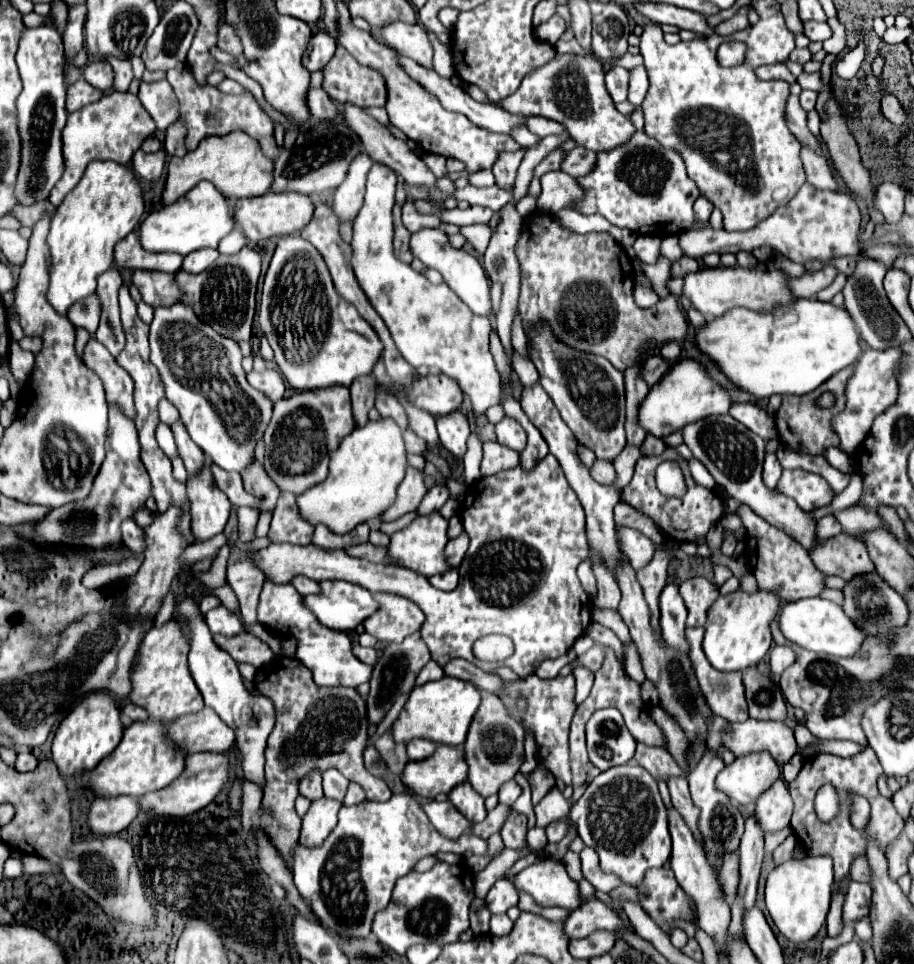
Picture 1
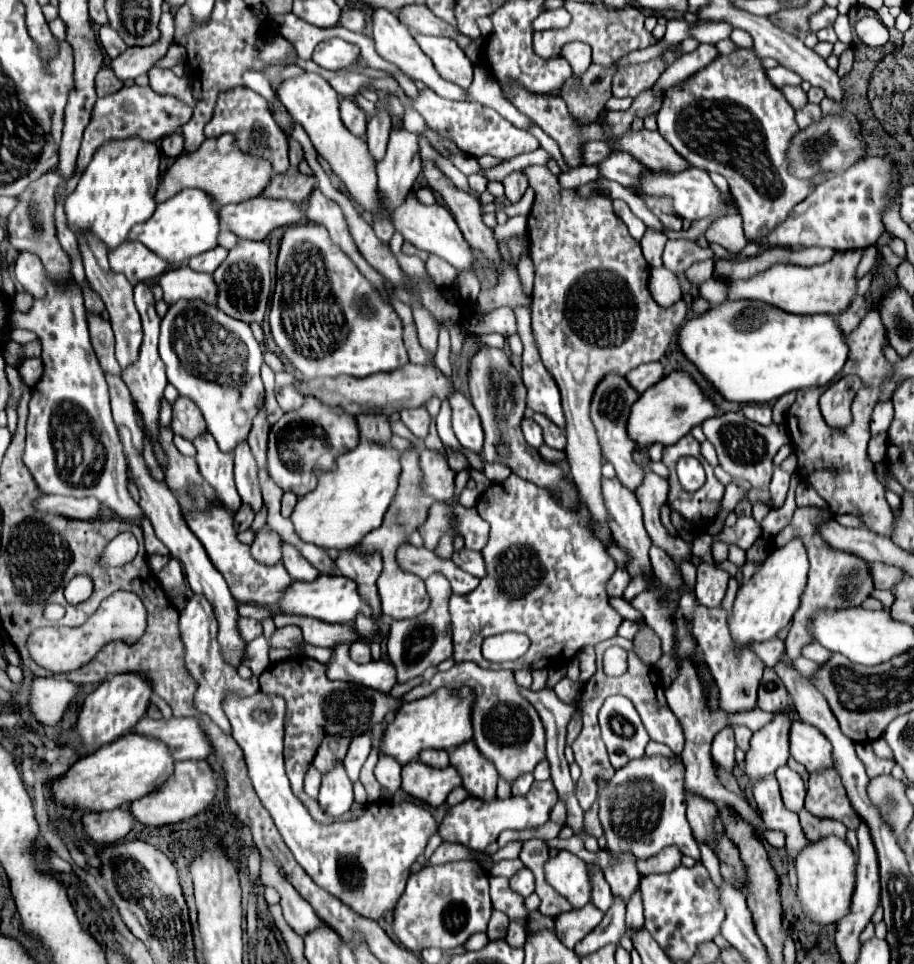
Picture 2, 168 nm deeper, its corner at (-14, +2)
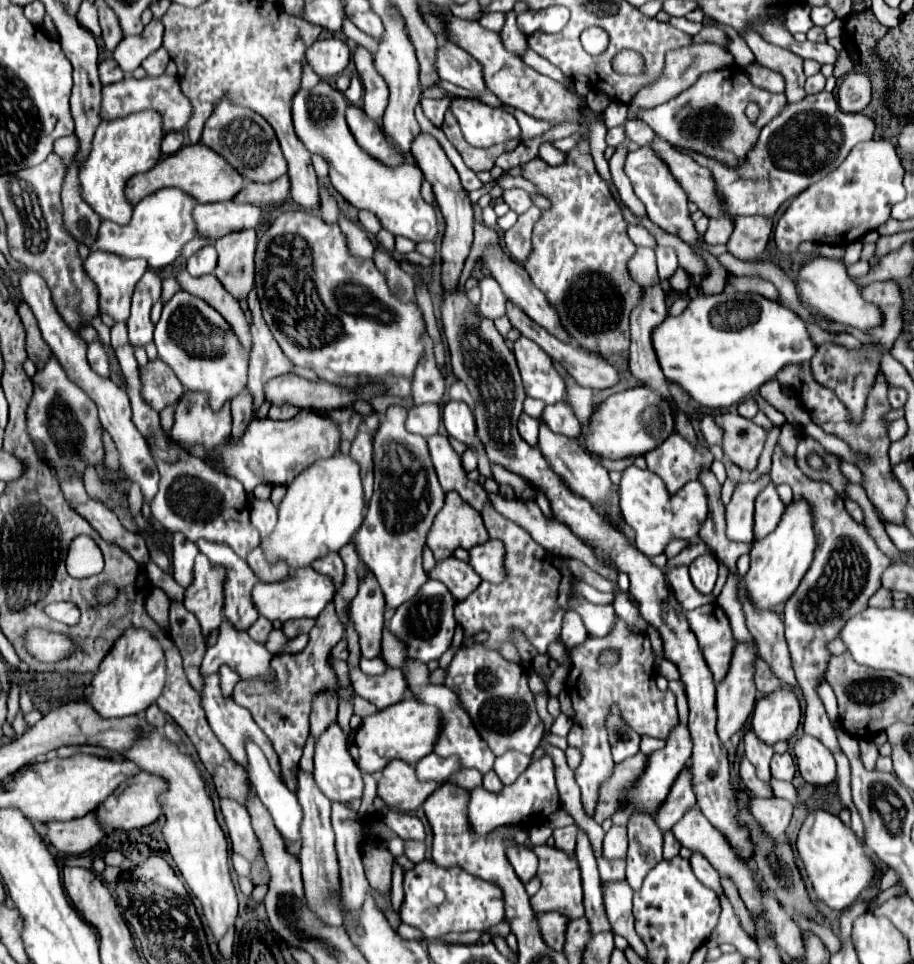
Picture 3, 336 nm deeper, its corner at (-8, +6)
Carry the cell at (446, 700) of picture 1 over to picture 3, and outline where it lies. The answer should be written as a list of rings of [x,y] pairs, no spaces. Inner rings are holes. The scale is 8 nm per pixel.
[[[404,698],[398,704],[392,704],[368,718],[364,718],[362,726],[356,734],[352,734],[350,754],[358,764],[362,774],[382,772],[392,760],[406,760],[408,764],[416,764],[420,758],[428,756],[442,732],[442,714],[436,706],[424,704],[418,698]]]

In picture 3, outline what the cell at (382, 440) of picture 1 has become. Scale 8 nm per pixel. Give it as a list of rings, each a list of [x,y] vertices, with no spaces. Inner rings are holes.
[[[336,454],[332,458],[324,458],[320,462],[314,462],[308,470],[304,470],[304,474],[300,474],[300,478],[296,478],[296,482],[292,482],[292,486],[288,486],[288,492],[278,506],[280,518],[278,518],[276,534],[272,534],[268,542],[262,540],[260,546],[264,546],[268,558],[272,560],[284,558],[292,568],[310,566],[310,562],[322,556],[324,552],[340,550],[350,542],[352,534],[364,524],[364,506],[366,506],[366,500],[364,500],[358,462],[352,460],[348,454]]]

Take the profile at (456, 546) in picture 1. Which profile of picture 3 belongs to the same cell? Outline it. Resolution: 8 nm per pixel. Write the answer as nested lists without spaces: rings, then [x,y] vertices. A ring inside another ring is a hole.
[[[446,494],[444,508],[434,518],[426,536],[426,544],[434,558],[448,558],[456,548],[470,550],[486,540],[488,532],[478,510],[468,506],[458,494]]]

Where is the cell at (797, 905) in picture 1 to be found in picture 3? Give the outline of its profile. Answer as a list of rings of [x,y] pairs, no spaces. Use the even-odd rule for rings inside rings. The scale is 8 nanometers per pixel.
[[[816,810],[804,820],[798,832],[796,850],[804,864],[806,878],[810,880],[818,900],[822,900],[832,910],[848,908],[874,876],[874,862],[864,852],[860,840],[852,834],[848,826],[840,822],[838,816],[830,812]]]

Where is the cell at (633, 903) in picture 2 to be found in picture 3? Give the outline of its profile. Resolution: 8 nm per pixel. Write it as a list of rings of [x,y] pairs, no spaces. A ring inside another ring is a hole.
[[[632,814],[632,826],[628,826],[630,836],[630,848],[628,848],[628,860],[626,860],[626,882],[632,890],[640,890],[642,880],[646,874],[662,860],[662,832],[660,828],[644,828],[648,816],[644,814]]]

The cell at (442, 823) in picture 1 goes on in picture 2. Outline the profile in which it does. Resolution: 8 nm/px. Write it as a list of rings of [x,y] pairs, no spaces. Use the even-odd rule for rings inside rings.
[[[536,780],[530,788],[528,796],[510,796],[506,800],[494,798],[494,802],[482,802],[480,798],[466,798],[464,802],[452,806],[448,814],[444,816],[444,822],[440,826],[440,836],[448,842],[460,842],[468,846],[470,850],[484,852],[488,844],[498,840],[498,834],[502,830],[526,830],[536,828],[548,822],[552,806],[558,802],[558,792],[554,790],[554,784],[550,780]]]

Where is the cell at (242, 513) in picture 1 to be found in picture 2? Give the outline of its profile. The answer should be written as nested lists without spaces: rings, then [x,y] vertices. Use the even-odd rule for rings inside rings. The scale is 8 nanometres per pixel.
[[[262,528],[256,534],[256,540],[250,548],[254,560],[262,562],[262,564],[278,564],[282,554],[280,554],[280,536],[270,530],[270,528]]]

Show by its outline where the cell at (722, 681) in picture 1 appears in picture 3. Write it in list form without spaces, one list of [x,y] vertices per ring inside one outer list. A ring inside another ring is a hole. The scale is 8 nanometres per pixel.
[[[718,604],[700,606],[686,614],[692,632],[700,642],[700,650],[714,674],[714,682],[720,684],[730,670],[734,654],[734,636],[730,630],[728,616]]]

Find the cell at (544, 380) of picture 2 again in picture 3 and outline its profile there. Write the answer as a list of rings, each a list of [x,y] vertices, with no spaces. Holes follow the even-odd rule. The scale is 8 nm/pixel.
[[[520,336],[514,342],[514,356],[522,374],[526,396],[546,404],[564,400],[564,380],[556,372],[552,358],[548,358],[548,354],[544,354],[536,342]]]

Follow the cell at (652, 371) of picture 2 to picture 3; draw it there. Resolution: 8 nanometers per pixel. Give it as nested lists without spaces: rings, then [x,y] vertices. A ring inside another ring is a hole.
[[[508,302],[506,316],[510,318],[512,326],[514,326],[514,328],[518,328],[518,330],[522,332],[522,336],[526,336],[526,338],[534,340],[534,342],[536,342],[544,352],[548,352],[554,360],[558,360],[558,362],[560,362],[560,364],[562,364],[562,366],[572,374],[572,378],[574,378],[580,386],[588,386],[588,388],[592,388],[592,390],[606,390],[606,388],[614,388],[614,386],[618,386],[618,384],[626,378],[626,374],[624,374],[622,370],[618,370],[616,366],[612,366],[610,362],[606,362],[604,358],[598,358],[598,356],[586,354],[586,350],[580,350],[576,344],[566,344],[566,342],[558,340],[556,336],[548,334],[540,324],[532,322],[532,320],[522,312],[522,310],[518,310],[516,306],[510,306],[510,302]]]

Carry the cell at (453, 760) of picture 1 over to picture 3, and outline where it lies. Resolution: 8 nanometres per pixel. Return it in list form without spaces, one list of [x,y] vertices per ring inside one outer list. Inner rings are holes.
[[[392,760],[378,774],[378,794],[382,796],[382,800],[390,808],[406,812],[420,808],[438,786],[442,784],[434,780],[428,782],[418,780],[414,766],[410,766],[404,760]]]

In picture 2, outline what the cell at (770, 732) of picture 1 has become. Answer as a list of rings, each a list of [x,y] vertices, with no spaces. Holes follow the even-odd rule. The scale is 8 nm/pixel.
[[[796,720],[790,730],[790,754],[810,774],[834,768],[832,750],[830,742],[826,742],[826,736],[822,736],[822,732],[814,726],[808,726],[800,720]]]

